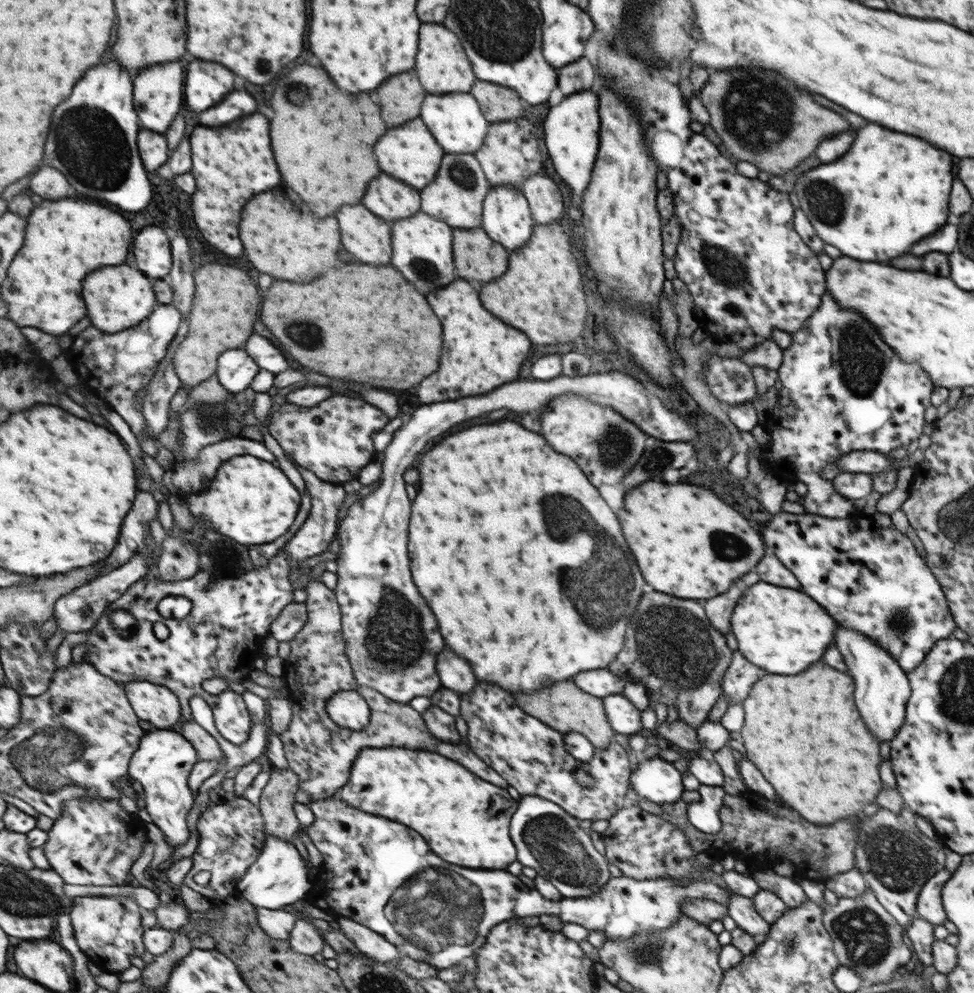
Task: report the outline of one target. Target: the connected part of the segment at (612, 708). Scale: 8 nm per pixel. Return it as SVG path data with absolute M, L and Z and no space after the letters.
M613 694L603 697L604 712L608 718L609 726L617 734L639 734L641 730L641 712L633 707L628 698L623 694Z

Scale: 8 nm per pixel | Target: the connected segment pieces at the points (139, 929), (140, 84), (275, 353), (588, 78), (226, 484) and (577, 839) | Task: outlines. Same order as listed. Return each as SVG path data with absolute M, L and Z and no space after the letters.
M127 896L75 897L71 912L74 931L85 955L103 971L118 973L131 968L131 958L148 952L144 943L141 906Z
M168 62L148 66L135 76L134 98L141 124L147 129L166 135L177 114L183 108L183 62Z
M255 334L247 342L247 351L257 361L261 369L274 372L276 375L290 369L287 356L277 346L273 346L273 342L267 340L265 336Z
M578 58L577 61L571 62L568 65L559 68L559 78L561 78L561 84L558 82L558 88L563 95L567 96L579 91L592 90L595 88L595 70L589 63L587 58Z
M247 454L225 462L211 484L211 490L199 496L197 493L189 494L187 503L195 516L213 520L215 530L245 546L251 546L275 542L285 532L289 532L301 508L301 492L291 484L281 468Z
M521 796L517 805L517 814L513 814L513 826L509 826L513 842L517 842L517 860L523 866L533 868L536 874L548 880L565 898L591 896L610 879L608 861L597 853L591 845L587 831L579 828L577 820L566 814L560 806L539 796Z

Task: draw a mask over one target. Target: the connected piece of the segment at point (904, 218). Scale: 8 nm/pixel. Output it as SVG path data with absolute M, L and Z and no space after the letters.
M867 124L855 134L857 142L853 142L853 150L849 150L849 154L843 154L837 162L821 164L800 174L793 192L799 200L799 209L821 241L835 246L849 258L885 262L901 256L917 240L933 234L945 224L947 196L953 182L953 162L947 152L937 150L915 136L885 130L877 124Z

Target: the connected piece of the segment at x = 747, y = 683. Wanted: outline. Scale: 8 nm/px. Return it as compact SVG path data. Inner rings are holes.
M733 652L731 662L721 677L721 688L725 692L723 696L727 699L727 706L733 706L737 702L742 704L747 692L751 690L751 684L765 674L765 670L747 662L739 652Z

